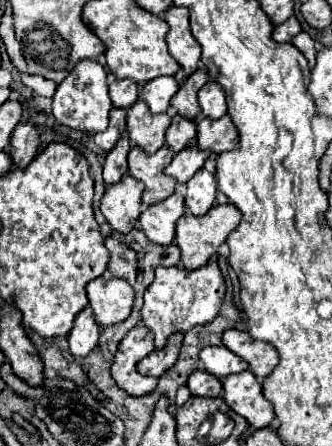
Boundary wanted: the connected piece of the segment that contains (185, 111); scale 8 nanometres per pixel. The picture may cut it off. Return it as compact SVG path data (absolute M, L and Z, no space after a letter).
M199 69L191 77L187 77L183 81L183 85L179 87L179 91L175 93L175 97L171 99L171 107L175 107L179 111L179 115L197 123L201 117L201 109L197 103L197 91L207 83L207 79L209 79L209 75L205 69Z

